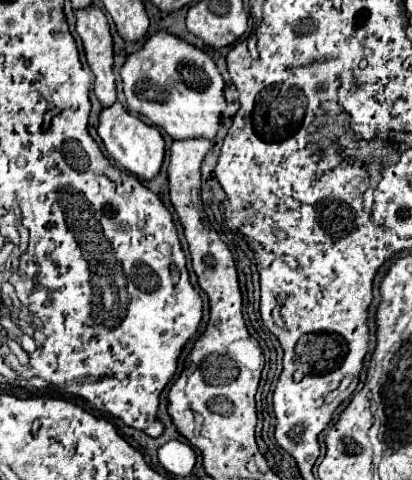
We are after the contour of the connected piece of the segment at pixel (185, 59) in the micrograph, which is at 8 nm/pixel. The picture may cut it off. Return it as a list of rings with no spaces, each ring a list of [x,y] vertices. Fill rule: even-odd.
[[[169,32],[149,34],[143,46],[125,58],[121,78],[129,110],[163,128],[173,140],[199,136],[213,140],[217,136],[221,112],[227,106],[223,98],[225,82],[211,56],[197,46]]]

